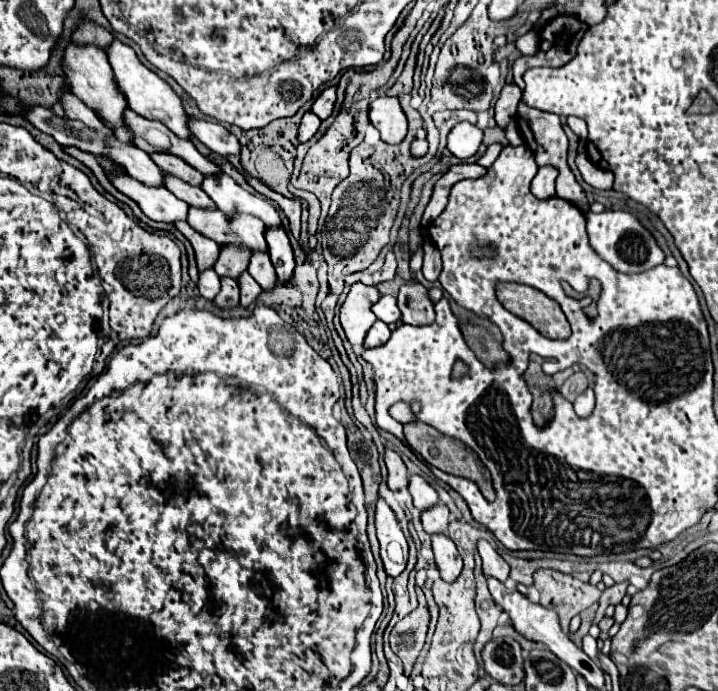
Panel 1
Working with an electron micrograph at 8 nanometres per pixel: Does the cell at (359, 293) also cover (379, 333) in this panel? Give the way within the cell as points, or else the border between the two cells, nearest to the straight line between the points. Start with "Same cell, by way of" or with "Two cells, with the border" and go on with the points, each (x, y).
Two cells, with the border (363, 346), (368, 330), (372, 327), (372, 324), (374, 324), (374, 322), (376, 322), (377, 319)

